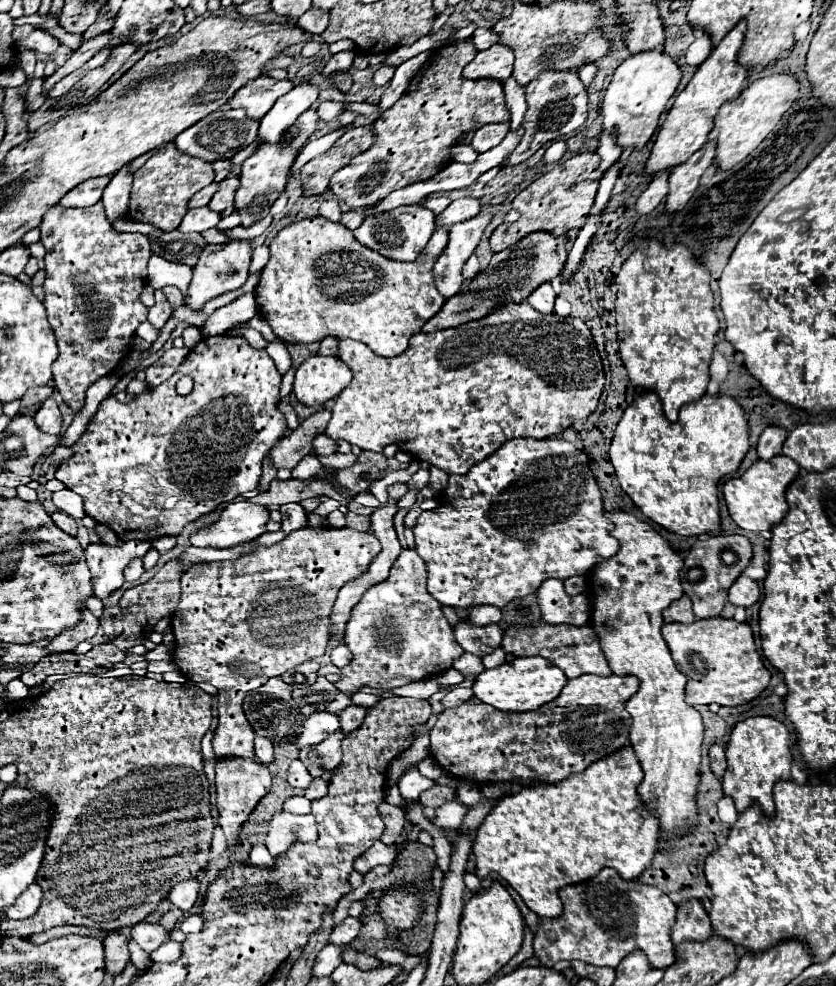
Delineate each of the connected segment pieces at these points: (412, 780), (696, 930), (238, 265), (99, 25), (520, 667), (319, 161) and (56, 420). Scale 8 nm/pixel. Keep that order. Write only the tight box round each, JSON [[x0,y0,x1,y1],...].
[[398,769,434,811],[672,897,712,945],[186,239,252,309],[84,5,114,39],[472,657,566,713],[300,127,374,195],[34,399,62,435]]

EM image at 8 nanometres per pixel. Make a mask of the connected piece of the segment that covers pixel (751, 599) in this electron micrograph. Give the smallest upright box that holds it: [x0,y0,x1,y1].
[728,575,760,607]

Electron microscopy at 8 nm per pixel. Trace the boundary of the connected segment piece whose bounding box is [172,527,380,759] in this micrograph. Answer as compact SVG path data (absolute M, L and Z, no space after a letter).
M304 527L304 529L292 531L290 535L286 535L282 541L278 541L274 545L268 545L268 547L260 545L252 553L245 554L235 561L216 561L214 567L212 567L212 563L194 565L182 575L182 579L180 579L180 589L182 589L180 603L178 603L176 613L172 615L172 633L174 633L174 643L176 643L176 647L174 647L174 663L178 665L178 669L190 681L208 681L208 683L212 683L212 685L216 685L220 689L220 693L218 693L220 719L218 719L218 729L216 729L214 739L212 739L216 759L230 759L230 757L254 759L254 731L252 731L252 727L250 727L242 708L246 693L252 691L252 689L258 689L270 677L280 677L288 669L294 669L296 665L300 665L300 663L304 663L308 659L324 655L326 645L330 641L330 613L332 613L332 607L334 607L334 601L336 601L336 595L338 595L340 587L344 583L356 579L358 575L362 575L368 569L368 565L372 563L374 555L378 555L378 553L380 553L380 541L372 533L362 533L362 531L354 531L354 529L348 529L348 527L342 527L342 529Z

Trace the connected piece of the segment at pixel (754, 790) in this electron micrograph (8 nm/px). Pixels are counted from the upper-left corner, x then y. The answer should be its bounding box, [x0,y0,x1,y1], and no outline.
[724,717,792,817]

